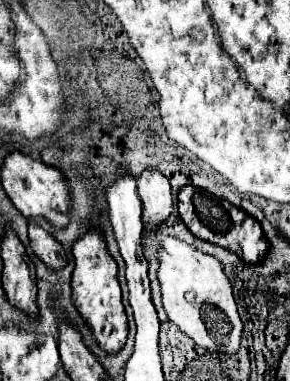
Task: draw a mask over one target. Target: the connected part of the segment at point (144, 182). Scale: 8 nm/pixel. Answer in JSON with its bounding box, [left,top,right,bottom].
[138,168,172,244]

